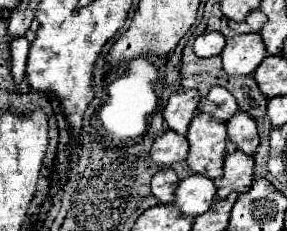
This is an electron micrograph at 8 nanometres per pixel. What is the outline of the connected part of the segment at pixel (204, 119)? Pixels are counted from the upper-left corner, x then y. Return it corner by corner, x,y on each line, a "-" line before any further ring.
197,114
191,120
189,132
189,156
187,164
193,172
209,176
213,180
223,176
223,158
225,158
225,122
209,116
209,114

